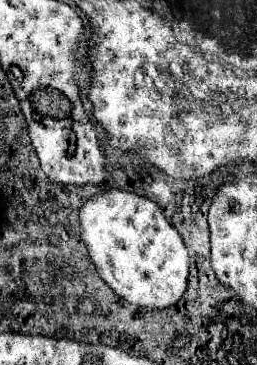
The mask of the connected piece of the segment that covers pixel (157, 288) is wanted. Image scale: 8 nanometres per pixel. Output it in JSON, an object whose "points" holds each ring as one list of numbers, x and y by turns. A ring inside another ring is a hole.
{"points":[[108,189,86,201,80,209,80,225,96,271,116,295,132,305,156,309,170,307,182,297,190,255,180,233,164,219,154,201,130,191]]}

